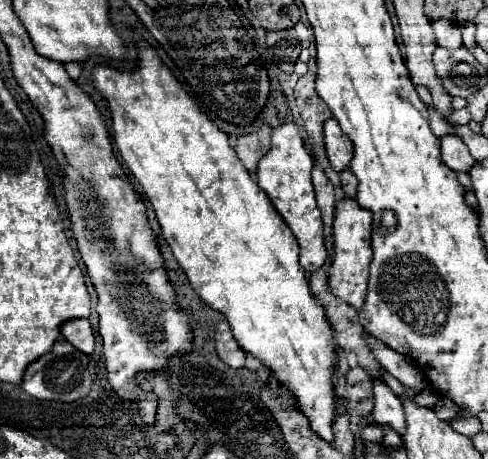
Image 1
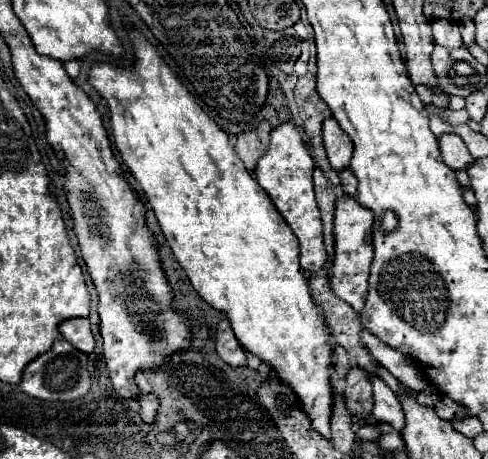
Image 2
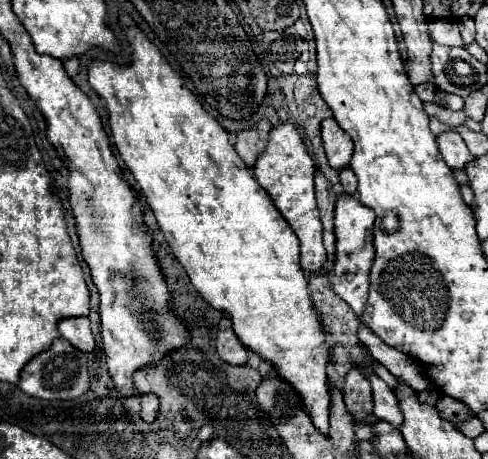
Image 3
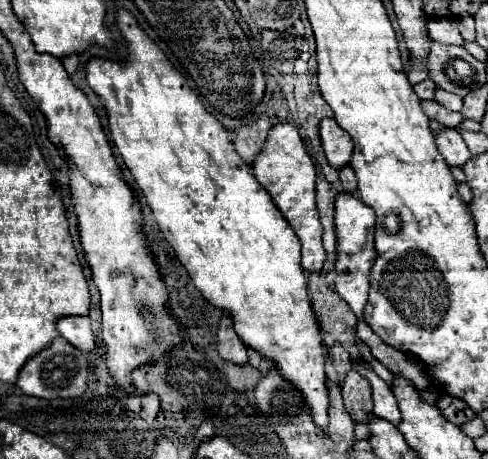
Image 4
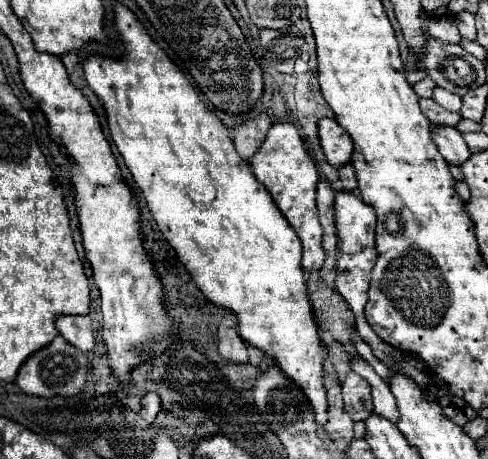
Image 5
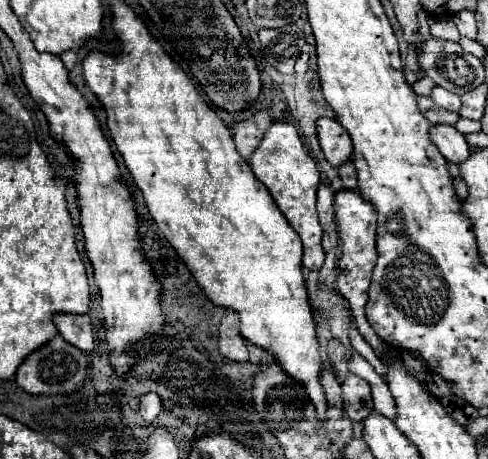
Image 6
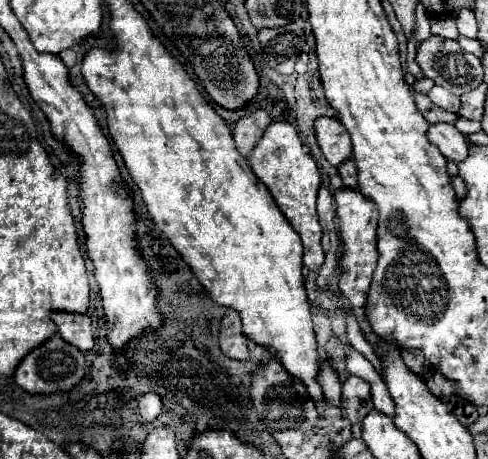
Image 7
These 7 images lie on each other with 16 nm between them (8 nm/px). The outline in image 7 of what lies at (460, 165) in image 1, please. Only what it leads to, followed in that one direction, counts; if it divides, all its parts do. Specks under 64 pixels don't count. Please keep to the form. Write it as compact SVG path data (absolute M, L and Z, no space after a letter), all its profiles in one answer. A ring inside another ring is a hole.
M432 124L428 138L446 156L446 160L458 164L468 156L468 142L452 124Z

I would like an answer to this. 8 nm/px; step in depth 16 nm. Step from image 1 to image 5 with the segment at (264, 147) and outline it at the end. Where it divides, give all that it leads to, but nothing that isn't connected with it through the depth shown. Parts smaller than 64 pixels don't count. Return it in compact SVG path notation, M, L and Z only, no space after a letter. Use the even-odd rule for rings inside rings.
M258 114L254 120L238 126L234 130L234 144L236 144L236 152L250 162L254 152L260 150L260 144L264 142L264 136L268 132L268 128L272 126L270 118L266 114Z

